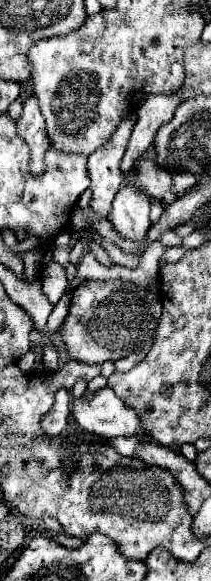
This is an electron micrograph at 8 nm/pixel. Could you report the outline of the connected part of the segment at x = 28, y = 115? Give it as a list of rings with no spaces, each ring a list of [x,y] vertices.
[[[31,95],[23,103],[23,115],[17,121],[17,133],[21,139],[31,149],[31,173],[41,173],[43,171],[43,155],[49,149],[49,139],[47,139],[47,129],[45,129],[45,119],[39,111],[39,101]]]

